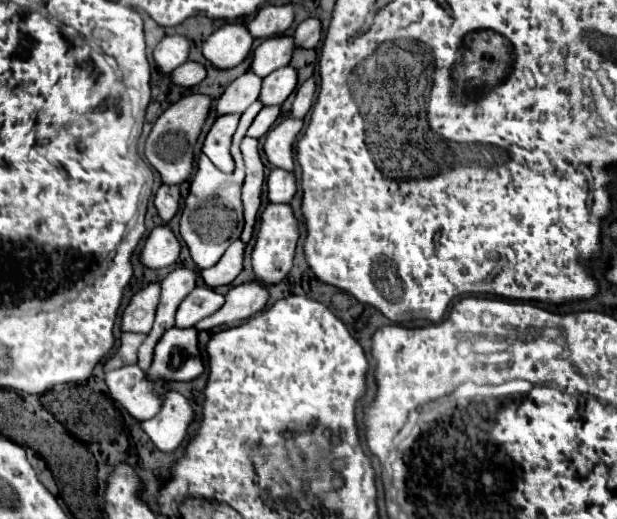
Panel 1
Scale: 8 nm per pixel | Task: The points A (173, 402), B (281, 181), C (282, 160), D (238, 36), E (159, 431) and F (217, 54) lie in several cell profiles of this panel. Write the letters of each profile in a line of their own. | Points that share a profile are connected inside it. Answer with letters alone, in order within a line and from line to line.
A E
B
C
D F

